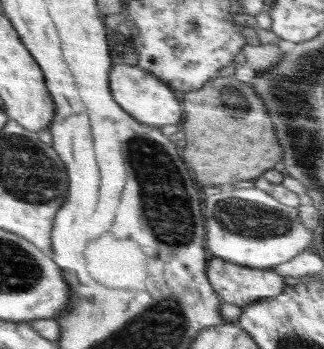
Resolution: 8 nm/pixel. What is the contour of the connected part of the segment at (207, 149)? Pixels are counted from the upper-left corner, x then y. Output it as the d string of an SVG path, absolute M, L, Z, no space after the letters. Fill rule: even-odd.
M219 75L205 82L202 89L180 96L187 135L183 159L193 167L195 179L201 185L225 187L257 179L274 169L283 157L265 107L249 87L249 83L241 82L235 76Z

